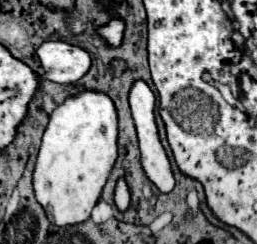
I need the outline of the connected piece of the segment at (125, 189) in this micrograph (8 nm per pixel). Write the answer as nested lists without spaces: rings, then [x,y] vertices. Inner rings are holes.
[[[119,178],[117,186],[115,186],[115,206],[121,212],[129,210],[129,206],[131,206],[131,192],[129,192],[129,186],[127,186],[125,178]]]

